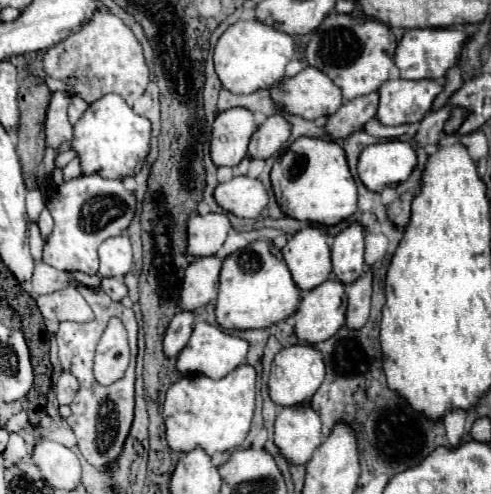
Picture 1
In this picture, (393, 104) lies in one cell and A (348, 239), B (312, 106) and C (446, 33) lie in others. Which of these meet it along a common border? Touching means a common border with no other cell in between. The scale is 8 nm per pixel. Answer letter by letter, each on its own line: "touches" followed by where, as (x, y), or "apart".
A: apart
B: apart
C: touches (420, 78)

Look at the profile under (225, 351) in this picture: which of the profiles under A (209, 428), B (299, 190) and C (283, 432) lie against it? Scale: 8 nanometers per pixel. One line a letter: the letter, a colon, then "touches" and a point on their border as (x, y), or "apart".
A: touches (210, 376)
B: apart
C: apart

